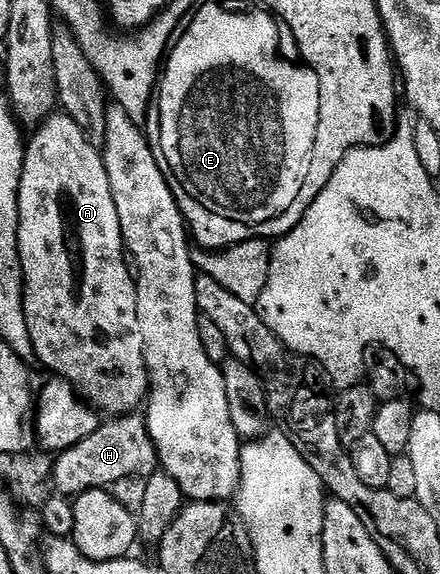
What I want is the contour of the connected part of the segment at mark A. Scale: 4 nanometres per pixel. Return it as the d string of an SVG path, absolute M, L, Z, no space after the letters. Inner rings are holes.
M54 112L41 123L40 126L36 127L32 131L33 139L30 137L28 139L27 145L25 147L25 163L23 164L23 172L21 173L21 183L19 184L19 196L17 197L17 203L19 204L19 228L17 229L17 251L19 252L19 261L21 261L21 280L23 283L23 293L25 295L25 320L27 322L27 332L29 333L29 345L31 347L32 353L37 354L37 358L46 366L50 371L50 375L56 376L58 378L63 378L65 381L73 385L74 391L80 394L90 406L96 408L98 411L104 412L109 416L120 416L127 414L138 409L137 406L146 401L147 398L147 375L145 372L145 357L141 352L141 334L137 330L137 283L131 277L130 267L127 265L127 251L125 248L125 241L121 235L121 225L119 224L119 212L115 208L115 196L111 196L111 180L107 180L107 168L105 167L105 159L103 157L102 151L98 149L96 145L91 141L89 135L85 133L83 128L79 126L69 116L64 112Z

